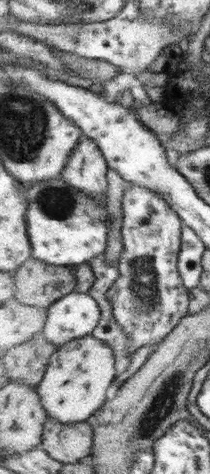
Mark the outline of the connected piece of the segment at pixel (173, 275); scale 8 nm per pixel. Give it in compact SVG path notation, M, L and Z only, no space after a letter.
M133 182L128 183L122 207L124 208L124 225L121 239L124 250L120 258L121 275L108 292L108 299L112 302L116 321L125 332L128 332L130 357L147 344L156 342L158 346L158 343L161 343L180 324L180 320L190 314L191 290L184 285L184 279L180 274L179 262L184 222L178 212L173 210L171 205L157 194L157 191L151 191Z

